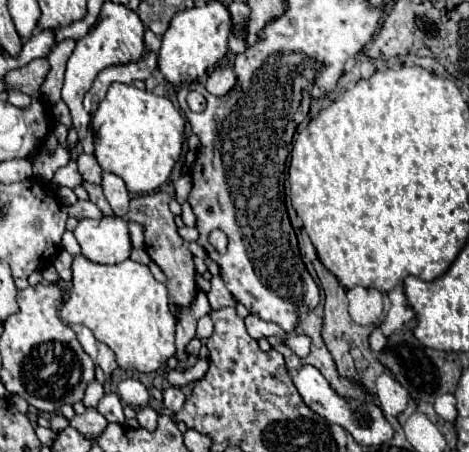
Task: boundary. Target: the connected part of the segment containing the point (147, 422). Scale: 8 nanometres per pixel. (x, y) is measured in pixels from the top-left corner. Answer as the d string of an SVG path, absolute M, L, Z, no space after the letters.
M151 407L137 409L137 421L139 421L139 425L141 425L143 429L149 429L149 431L157 429L157 419L159 419L159 415L157 415Z

